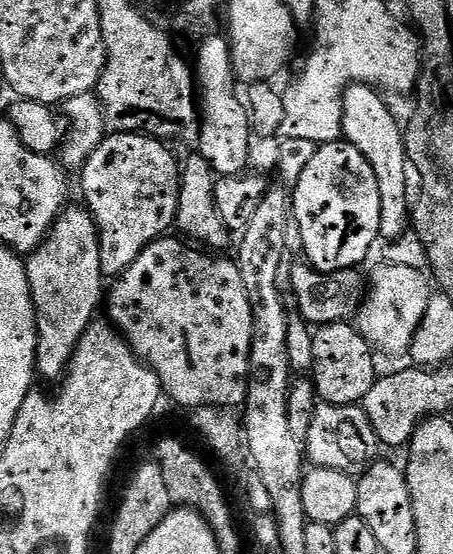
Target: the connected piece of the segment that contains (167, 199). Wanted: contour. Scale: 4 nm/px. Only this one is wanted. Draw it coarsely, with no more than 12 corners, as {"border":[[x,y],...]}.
{"border":[[111,133],[80,170],[99,266],[122,276],[175,225],[181,167]]}

